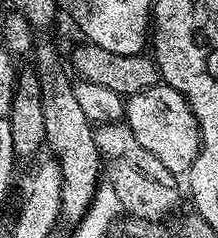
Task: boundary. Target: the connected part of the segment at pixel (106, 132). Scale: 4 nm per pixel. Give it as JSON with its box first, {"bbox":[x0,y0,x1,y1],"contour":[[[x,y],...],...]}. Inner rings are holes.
{"bbox":[94,124,179,221],"contour":[[[126,124],[97,126],[94,129],[94,142],[98,144],[105,180],[112,191],[116,191],[116,199],[120,199],[123,210],[131,218],[161,221],[175,212],[173,209],[178,205],[179,178],[137,141],[136,135],[132,135]]]}

